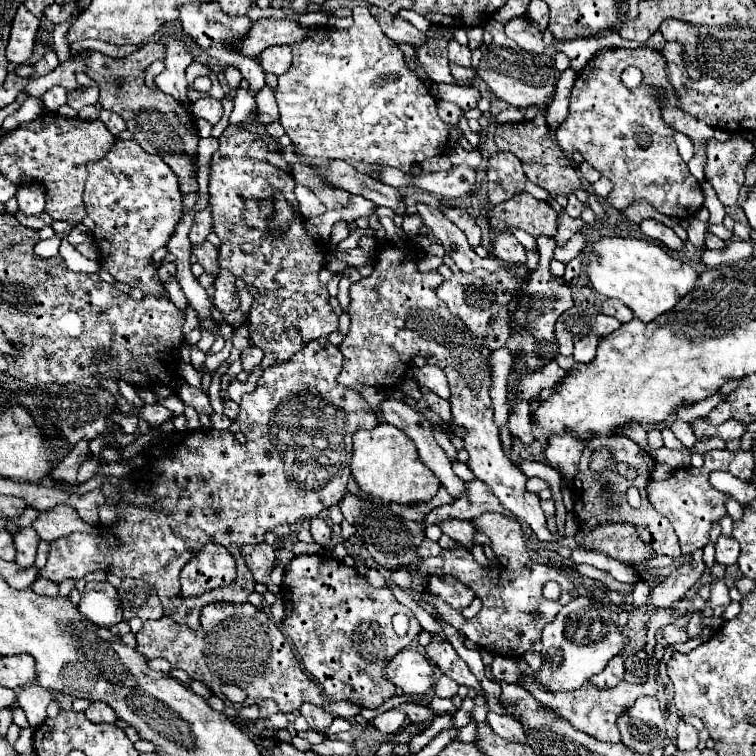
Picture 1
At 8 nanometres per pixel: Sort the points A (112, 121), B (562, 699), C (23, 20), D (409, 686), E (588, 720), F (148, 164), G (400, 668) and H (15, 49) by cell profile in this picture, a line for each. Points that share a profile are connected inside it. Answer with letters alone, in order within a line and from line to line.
A
B E
C H
D G
F

